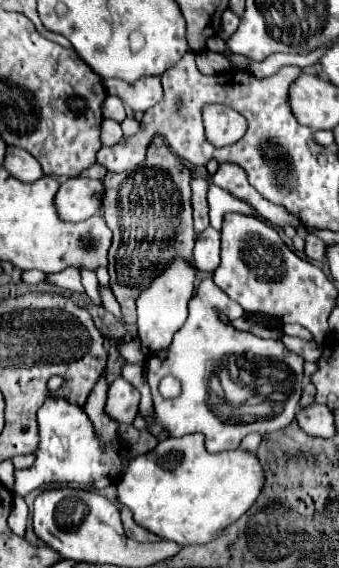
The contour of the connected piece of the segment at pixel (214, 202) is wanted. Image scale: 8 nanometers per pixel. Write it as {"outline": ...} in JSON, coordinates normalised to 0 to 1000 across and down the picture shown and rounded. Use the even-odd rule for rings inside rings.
{"outline":[[[622,322],[611,350],[617,350],[617,368],[622,368],[617,371],[622,400],[634,400],[640,407],[652,407],[658,379],[676,375],[676,371],[705,371],[705,375],[723,375],[723,379],[758,379],[758,371],[746,371],[746,361],[729,361],[723,354],[681,347],[670,336],[652,336],[628,322]]]}

